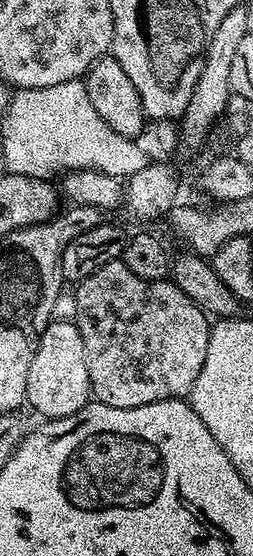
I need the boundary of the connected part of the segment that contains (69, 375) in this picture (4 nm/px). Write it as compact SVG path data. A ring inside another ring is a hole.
M53 319L49 321L46 331L42 331L38 351L34 351L30 372L26 375L27 404L29 406L32 404L41 413L41 418L65 417L66 415L74 415L83 405L89 404L91 391L90 374L86 371L86 347L82 347L82 335L78 331L75 320L59 321L59 319Z

